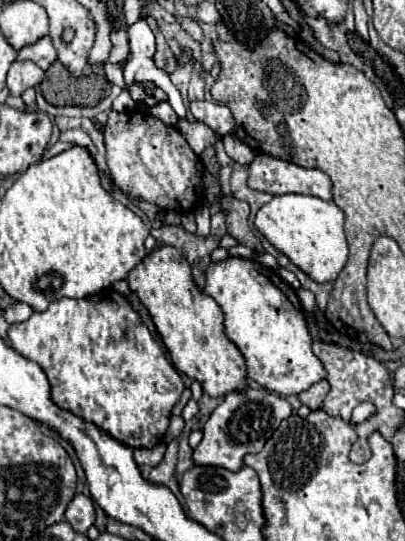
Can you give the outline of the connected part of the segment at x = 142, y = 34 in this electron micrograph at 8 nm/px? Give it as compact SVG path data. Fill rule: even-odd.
M140 18L136 24L132 24L128 28L128 36L130 36L130 58L124 66L126 84L154 82L158 88L162 88L168 94L168 102L172 104L178 118L186 118L186 106L182 104L180 92L170 82L168 72L154 64L156 44L154 44L154 34L148 28L146 20Z

